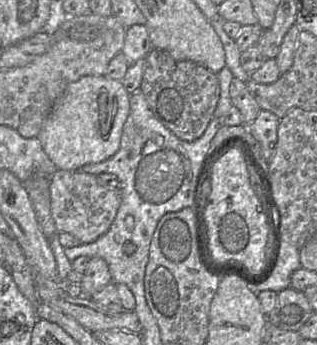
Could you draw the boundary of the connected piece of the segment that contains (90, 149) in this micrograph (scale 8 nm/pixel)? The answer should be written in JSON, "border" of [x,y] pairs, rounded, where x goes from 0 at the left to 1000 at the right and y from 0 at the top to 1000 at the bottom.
{"border":[[[328,217],[262,220],[221,241],[117,394],[180,490],[233,496],[353,455],[379,426],[388,365],[410,325],[407,287],[385,235]]]}

